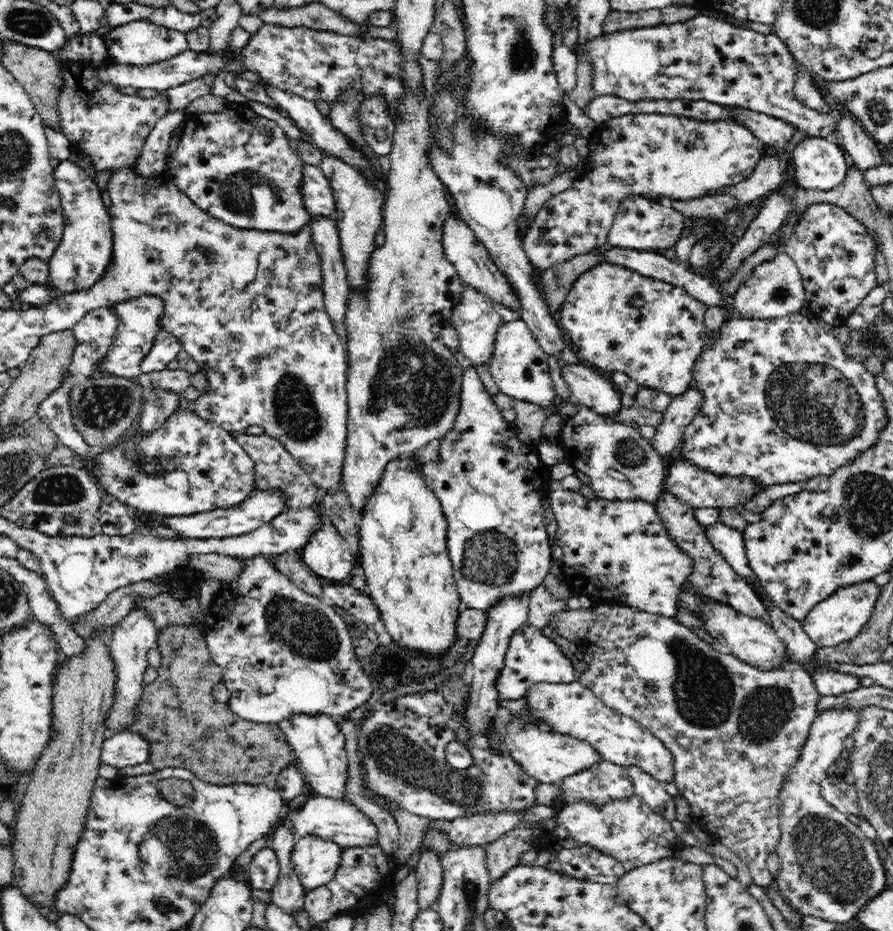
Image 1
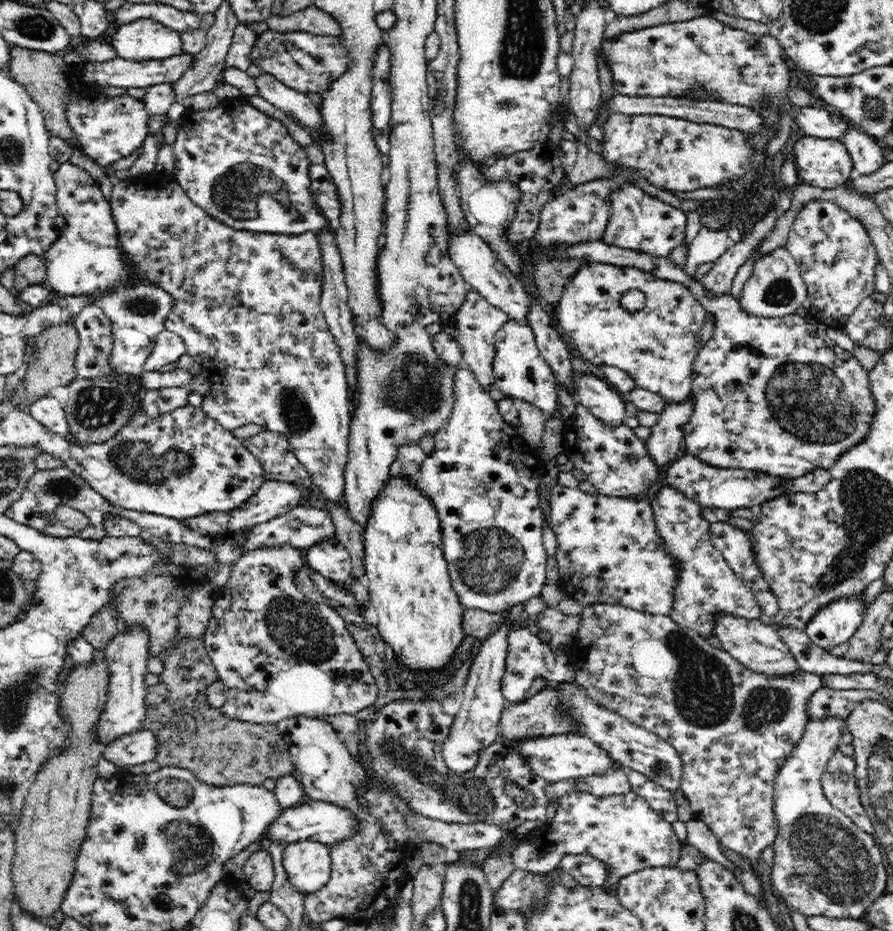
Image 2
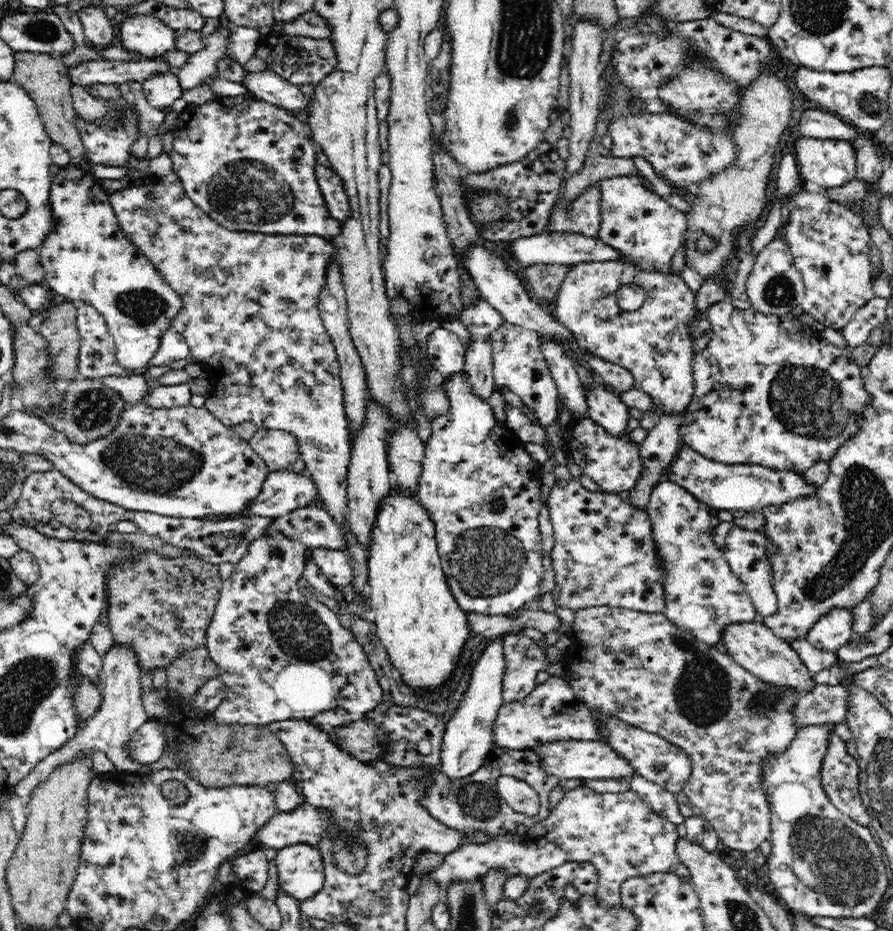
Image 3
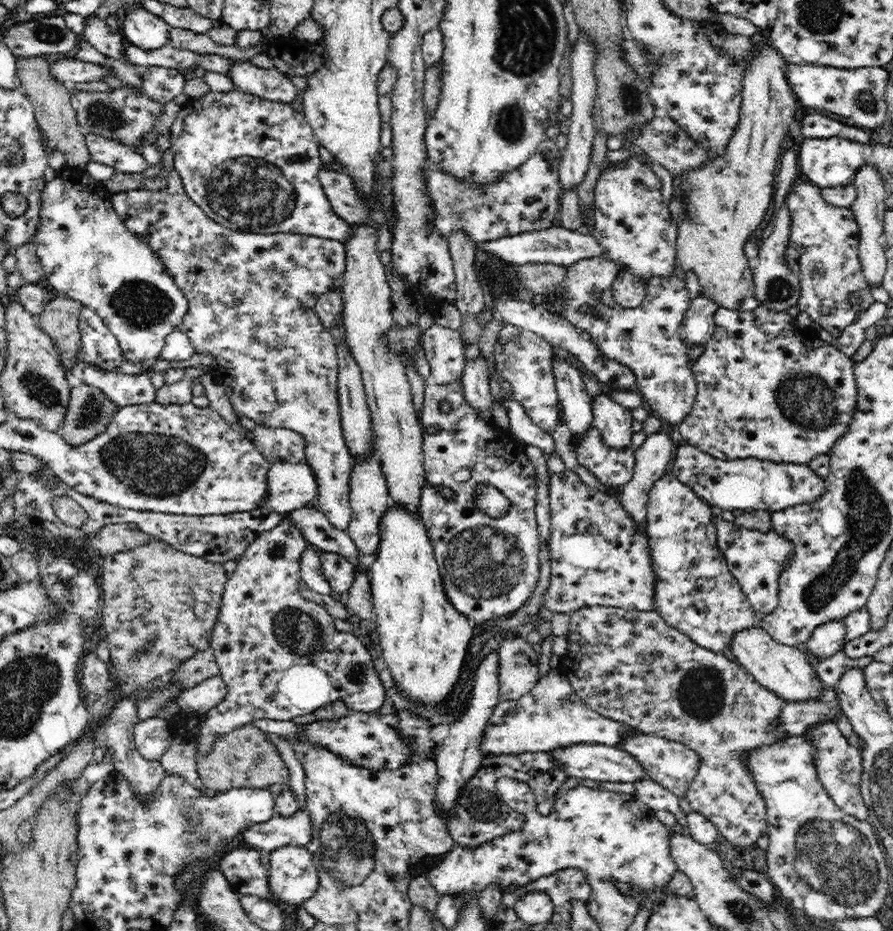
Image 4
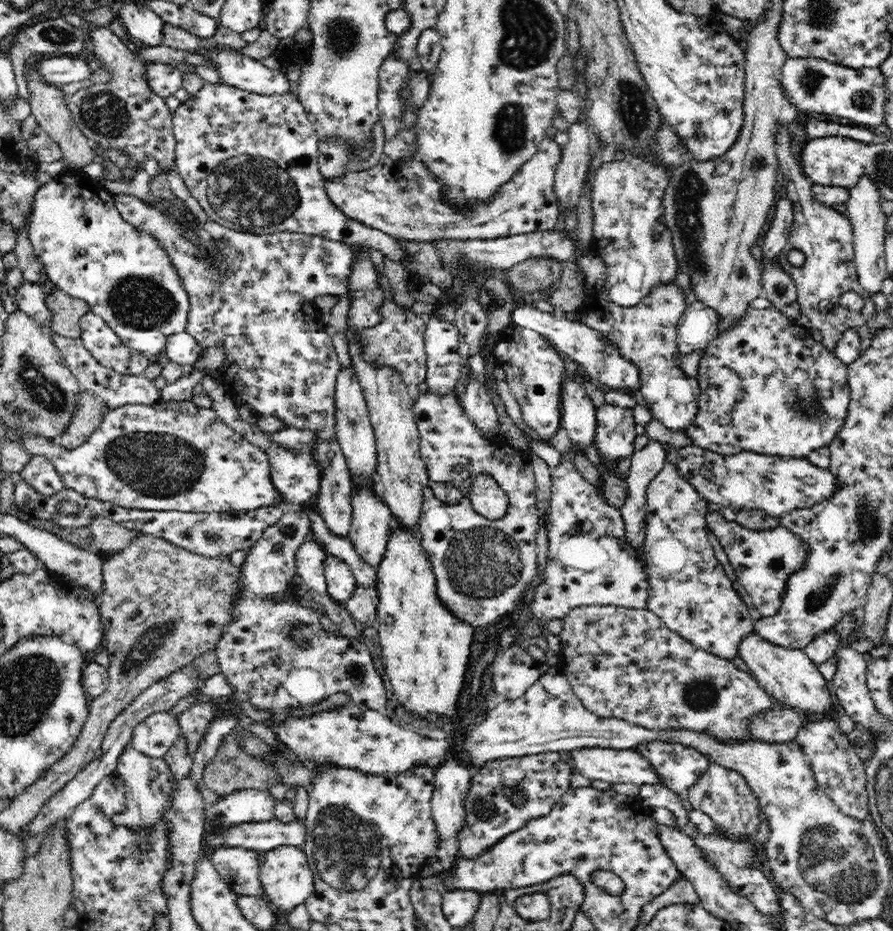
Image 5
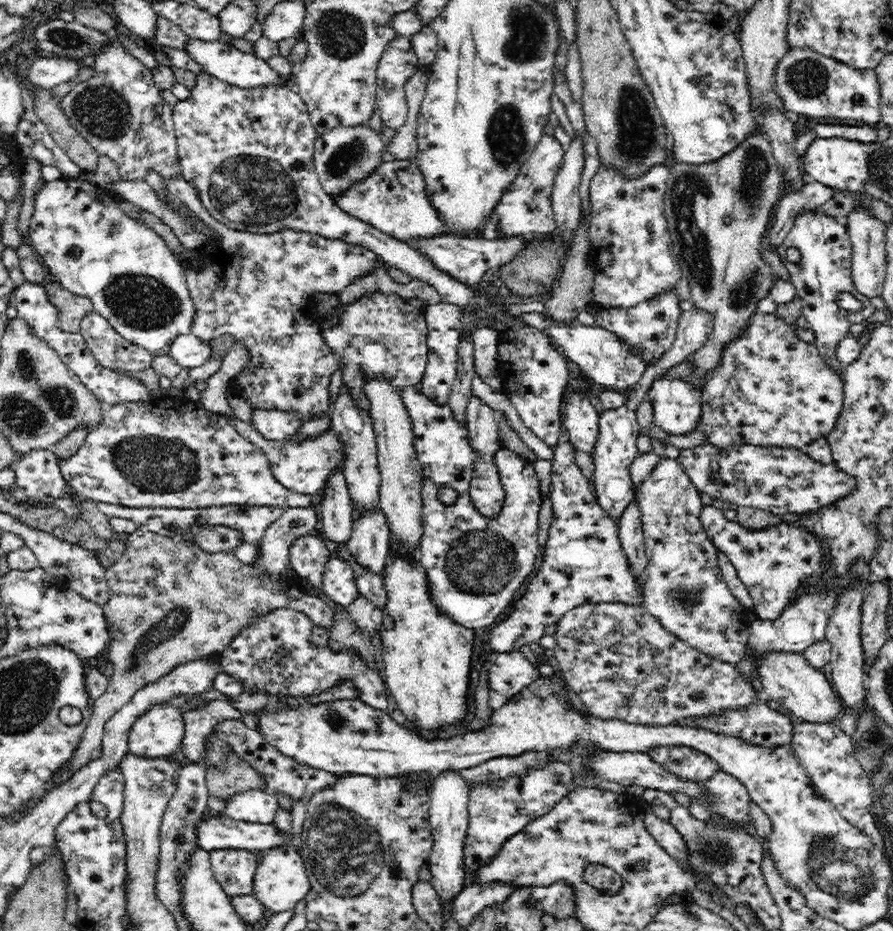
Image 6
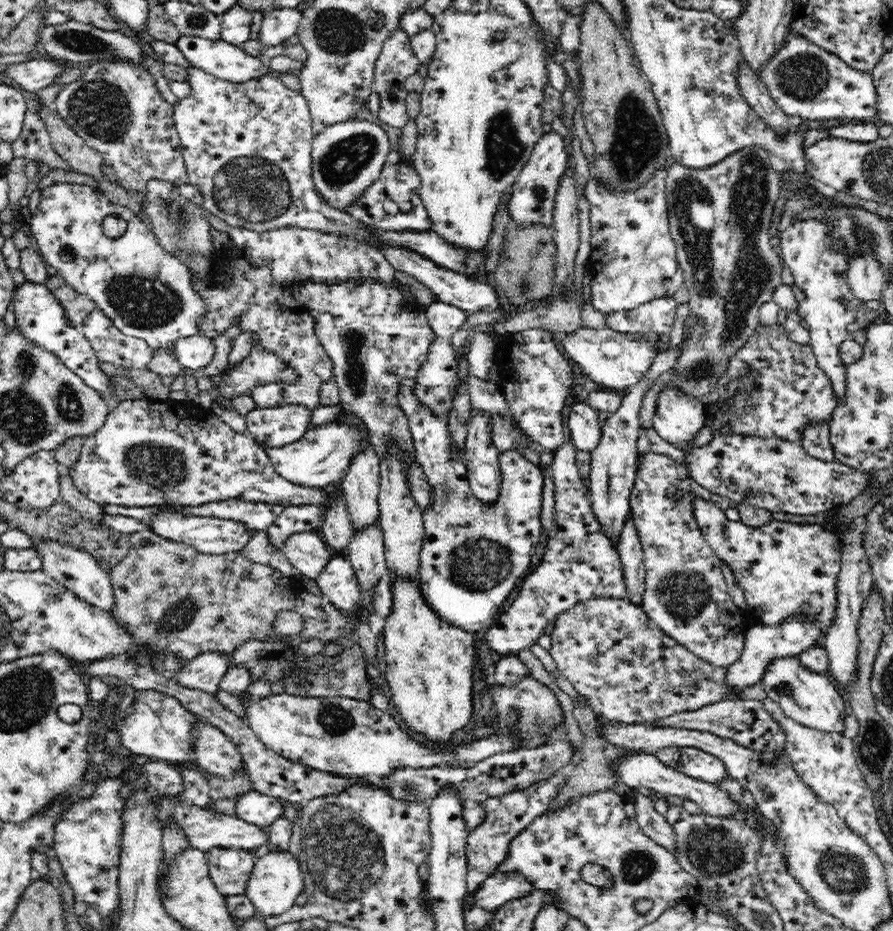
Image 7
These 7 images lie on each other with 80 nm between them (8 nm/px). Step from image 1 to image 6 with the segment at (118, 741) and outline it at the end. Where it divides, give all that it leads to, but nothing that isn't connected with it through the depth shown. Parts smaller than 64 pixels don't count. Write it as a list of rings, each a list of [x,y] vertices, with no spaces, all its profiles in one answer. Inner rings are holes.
[[[171,700],[153,701],[152,704],[145,706],[136,720],[132,722],[132,726],[128,728],[126,734],[126,742],[128,745],[128,753],[132,753],[136,757],[149,757],[152,759],[171,760],[174,757],[181,757],[181,750],[184,746],[186,732],[186,723],[184,712],[178,708]]]

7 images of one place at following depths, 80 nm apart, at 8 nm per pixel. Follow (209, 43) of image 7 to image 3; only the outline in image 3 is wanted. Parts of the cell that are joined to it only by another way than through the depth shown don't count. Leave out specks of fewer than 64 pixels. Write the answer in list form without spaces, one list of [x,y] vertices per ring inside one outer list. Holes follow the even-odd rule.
[[[267,68],[261,72],[246,71],[242,85],[246,87],[249,94],[254,94],[258,99],[307,116],[308,99],[306,96],[298,86],[290,84],[273,70]]]

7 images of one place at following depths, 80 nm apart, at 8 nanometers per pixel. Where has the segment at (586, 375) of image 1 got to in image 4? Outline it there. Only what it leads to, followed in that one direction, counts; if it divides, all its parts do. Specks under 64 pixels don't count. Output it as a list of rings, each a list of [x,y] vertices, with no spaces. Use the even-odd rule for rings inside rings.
[[[606,394],[592,399],[592,425],[600,432],[602,441],[610,448],[624,450],[633,447],[630,441],[632,434],[632,413],[620,404],[616,404]]]

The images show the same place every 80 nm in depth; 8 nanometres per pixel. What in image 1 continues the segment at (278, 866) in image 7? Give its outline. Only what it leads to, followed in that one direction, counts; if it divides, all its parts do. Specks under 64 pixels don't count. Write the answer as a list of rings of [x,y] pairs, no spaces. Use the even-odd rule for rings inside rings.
[[[316,835],[300,837],[292,846],[293,871],[307,891],[328,884],[336,875],[343,847]]]

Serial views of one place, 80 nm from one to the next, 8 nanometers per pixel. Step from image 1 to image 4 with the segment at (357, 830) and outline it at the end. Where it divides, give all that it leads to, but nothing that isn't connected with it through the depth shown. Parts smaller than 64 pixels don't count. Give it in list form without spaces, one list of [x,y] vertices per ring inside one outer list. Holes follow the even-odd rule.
[[[298,809],[291,817],[274,814],[270,820],[249,825],[237,836],[258,850],[273,851],[288,845],[305,847],[312,840],[308,811]]]

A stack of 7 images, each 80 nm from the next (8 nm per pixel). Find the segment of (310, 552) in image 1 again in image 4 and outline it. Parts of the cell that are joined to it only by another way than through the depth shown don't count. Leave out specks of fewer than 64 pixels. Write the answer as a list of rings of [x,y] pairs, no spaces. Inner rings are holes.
[[[320,551],[319,559],[332,594],[337,597],[342,592],[348,592],[355,582],[356,575],[352,563],[342,555],[326,551]]]

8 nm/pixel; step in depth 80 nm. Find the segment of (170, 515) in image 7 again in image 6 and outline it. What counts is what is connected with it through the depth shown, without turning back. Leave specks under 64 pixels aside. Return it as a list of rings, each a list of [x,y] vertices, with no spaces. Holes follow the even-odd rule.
[[[193,522],[183,528],[182,525],[164,525],[164,532],[174,538],[182,538],[196,545],[208,554],[235,551],[244,540],[244,533],[230,525],[212,524],[212,522]]]

